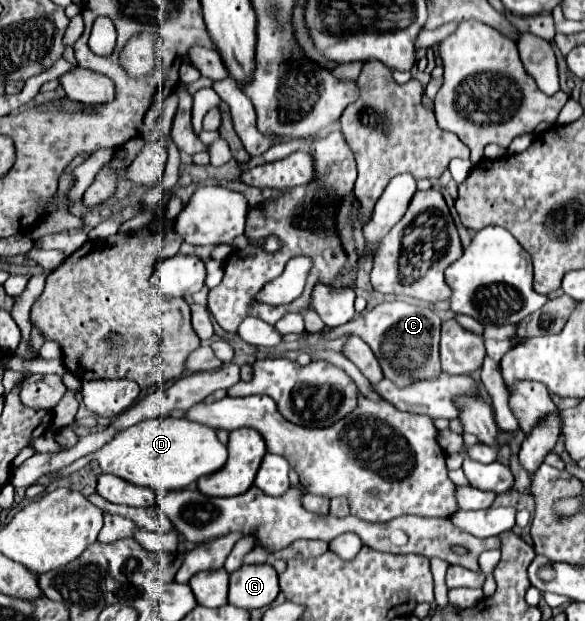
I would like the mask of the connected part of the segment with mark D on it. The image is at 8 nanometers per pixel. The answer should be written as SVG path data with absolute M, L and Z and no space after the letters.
M174 417L146 419L120 431L108 445L104 445L96 453L82 457L51 475L58 480L96 460L104 473L118 475L134 485L150 487L158 493L164 493L184 489L190 483L198 481L202 475L216 473L218 469L224 467L226 457L228 457L226 445L222 445L216 437L216 431L206 425Z

